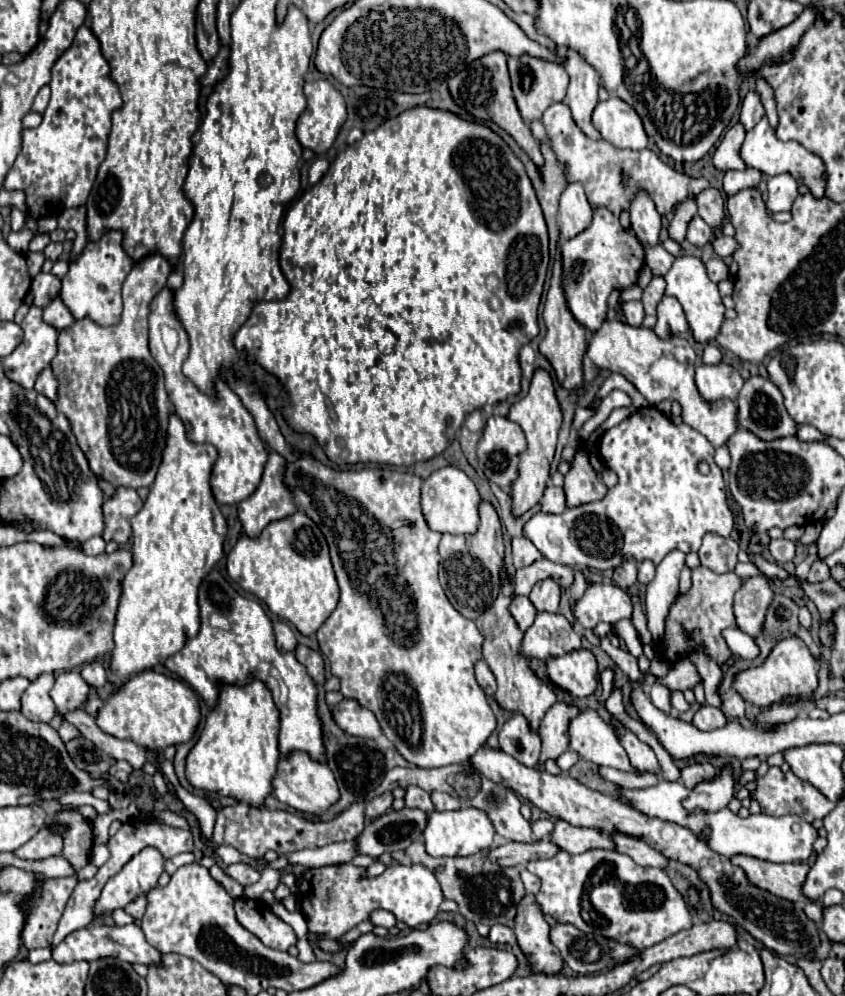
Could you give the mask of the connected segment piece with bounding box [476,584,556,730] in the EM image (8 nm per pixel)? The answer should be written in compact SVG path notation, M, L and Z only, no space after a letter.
M502 584L500 596L496 598L494 606L490 610L486 610L476 620L476 626L484 634L484 660L490 666L490 670L496 676L496 682L498 682L498 690L494 694L496 702L504 710L524 714L530 720L532 730L538 730L540 718L544 718L544 714L554 706L556 694L530 670L528 658L518 654L522 630L516 626L514 618L508 614L508 602L512 600L512 590L514 590L512 584Z

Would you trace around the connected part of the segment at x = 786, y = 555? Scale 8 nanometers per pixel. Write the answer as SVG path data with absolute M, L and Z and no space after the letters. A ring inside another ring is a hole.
M780 538L780 540L772 540L770 546L768 546L770 554L774 556L774 560L778 564L784 564L784 562L790 562L796 554L796 544L792 540L786 540L786 538Z

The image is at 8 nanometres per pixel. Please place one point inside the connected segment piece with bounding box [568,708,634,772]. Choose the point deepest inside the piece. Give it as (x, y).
(594, 739)

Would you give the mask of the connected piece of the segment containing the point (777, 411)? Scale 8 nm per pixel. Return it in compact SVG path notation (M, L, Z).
M754 376L754 378L746 380L744 386L742 386L742 390L740 390L740 396L738 396L736 404L738 404L738 424L742 428L750 430L760 440L770 442L770 440L780 440L780 438L786 438L786 436L796 436L798 424L786 412L786 408L782 404L780 390L768 378Z

